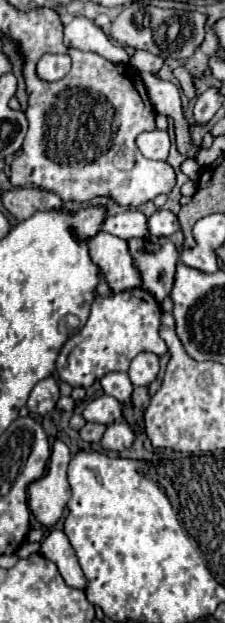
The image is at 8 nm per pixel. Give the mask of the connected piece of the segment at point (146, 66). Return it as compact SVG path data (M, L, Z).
M136 50L130 58L130 66L136 68L138 72L154 72L154 70L158 72L162 68L162 64L164 64L162 58L154 56L150 52L144 52L144 50Z

